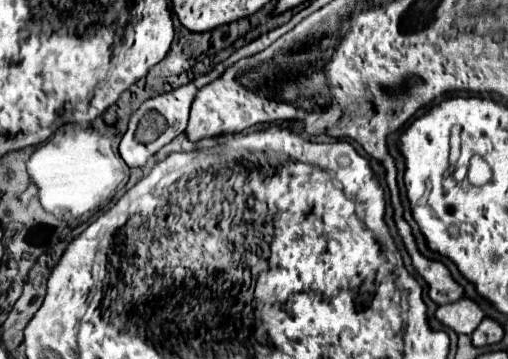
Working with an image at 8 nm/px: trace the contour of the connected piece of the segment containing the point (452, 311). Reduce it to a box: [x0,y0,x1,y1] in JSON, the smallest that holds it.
[435,298,485,334]

